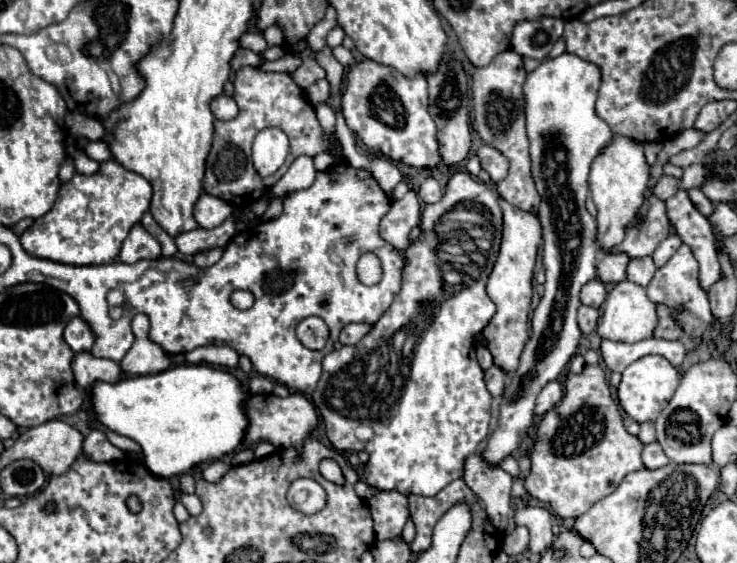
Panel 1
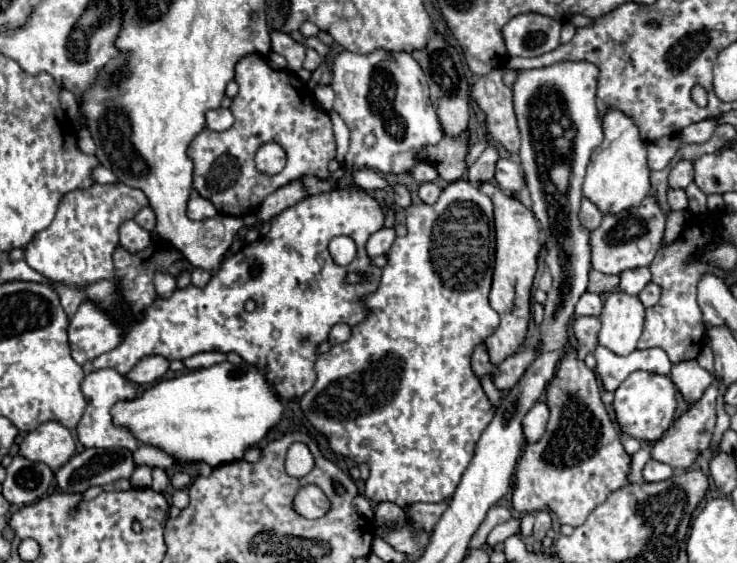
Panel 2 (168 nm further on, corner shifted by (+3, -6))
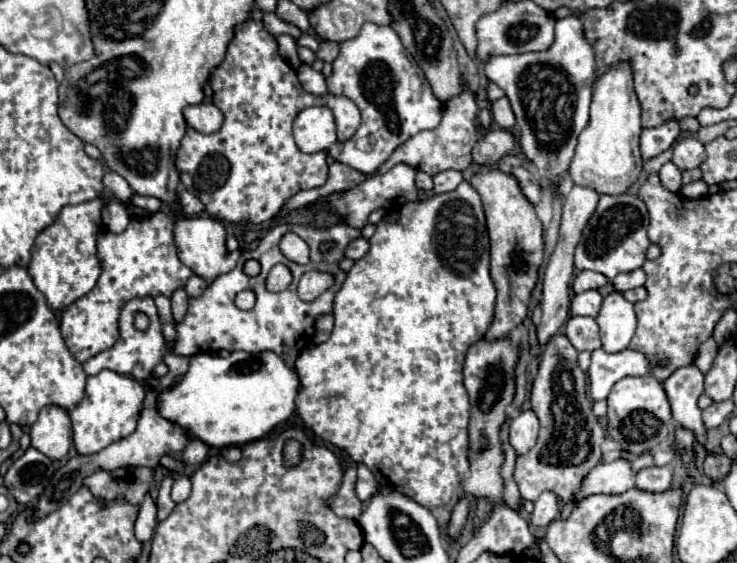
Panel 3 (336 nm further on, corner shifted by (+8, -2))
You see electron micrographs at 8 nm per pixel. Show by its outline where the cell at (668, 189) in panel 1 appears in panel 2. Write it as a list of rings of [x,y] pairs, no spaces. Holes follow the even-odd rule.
[[[681,159],[669,173],[669,187],[673,189],[685,189],[691,181],[693,181],[693,161],[689,159]]]

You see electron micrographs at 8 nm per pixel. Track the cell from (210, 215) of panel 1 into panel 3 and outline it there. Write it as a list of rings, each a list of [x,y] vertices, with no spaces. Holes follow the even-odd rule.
[[[180,191],[180,205],[182,205],[184,215],[188,215],[188,217],[196,217],[196,215],[204,213],[204,209],[206,209],[204,203],[198,197],[190,195],[188,191]]]

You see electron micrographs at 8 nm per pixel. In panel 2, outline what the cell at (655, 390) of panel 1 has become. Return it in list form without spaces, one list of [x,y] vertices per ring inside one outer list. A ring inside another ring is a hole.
[[[635,371],[615,391],[613,409],[623,433],[643,443],[655,443],[667,433],[667,429],[675,419],[677,391],[667,375],[651,375],[647,371]]]

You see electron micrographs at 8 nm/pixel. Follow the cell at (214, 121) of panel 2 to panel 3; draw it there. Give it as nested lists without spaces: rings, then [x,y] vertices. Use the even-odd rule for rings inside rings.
[[[200,103],[200,105],[186,107],[184,119],[188,127],[200,133],[216,133],[224,123],[224,115],[214,103]]]

